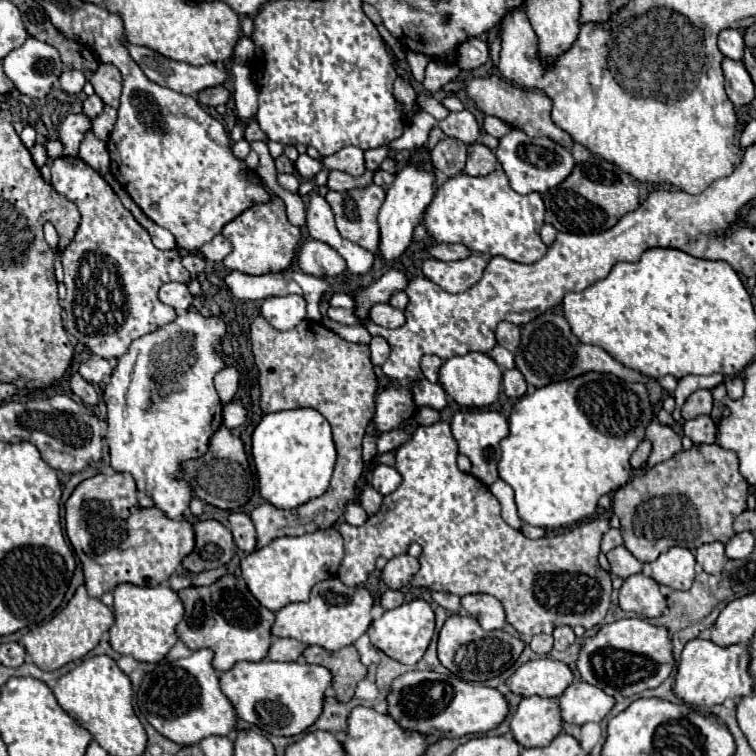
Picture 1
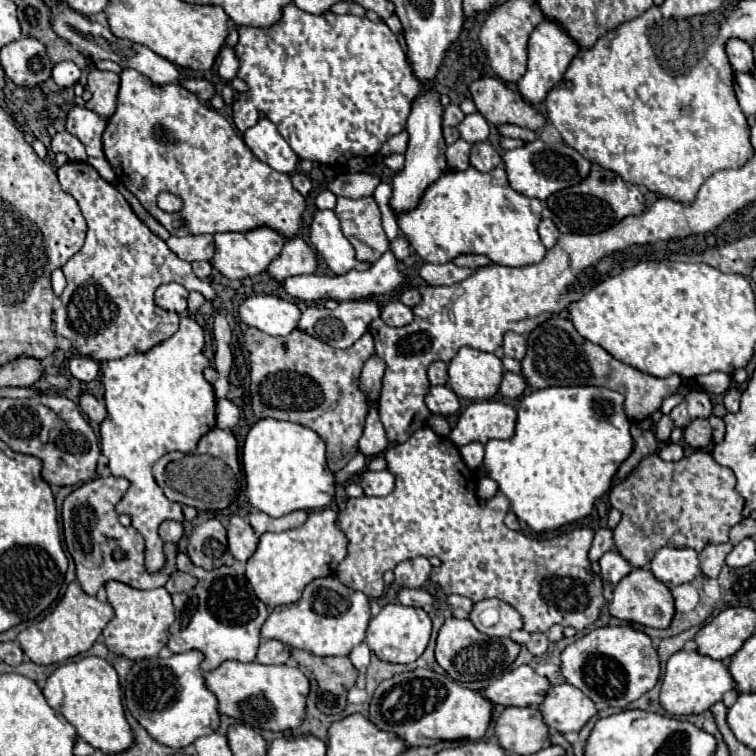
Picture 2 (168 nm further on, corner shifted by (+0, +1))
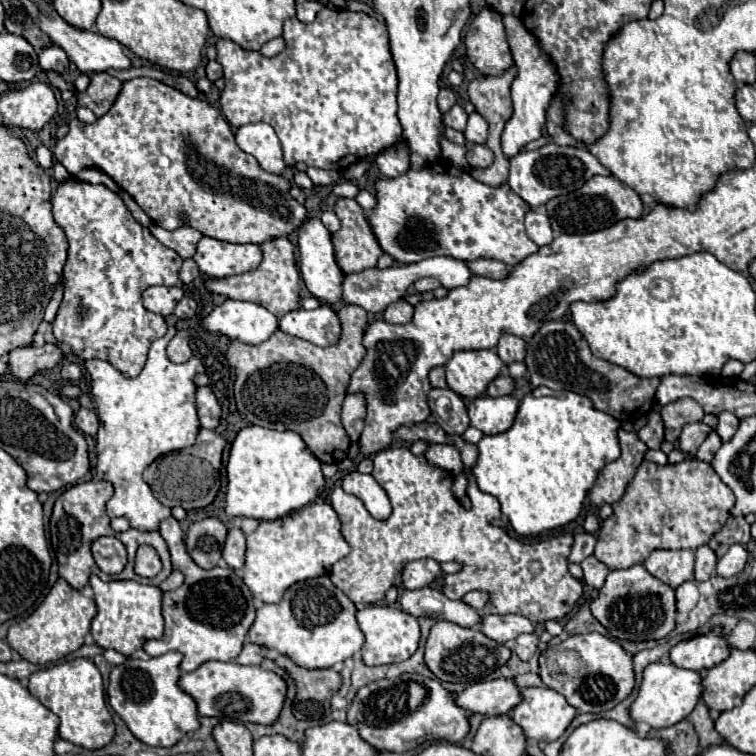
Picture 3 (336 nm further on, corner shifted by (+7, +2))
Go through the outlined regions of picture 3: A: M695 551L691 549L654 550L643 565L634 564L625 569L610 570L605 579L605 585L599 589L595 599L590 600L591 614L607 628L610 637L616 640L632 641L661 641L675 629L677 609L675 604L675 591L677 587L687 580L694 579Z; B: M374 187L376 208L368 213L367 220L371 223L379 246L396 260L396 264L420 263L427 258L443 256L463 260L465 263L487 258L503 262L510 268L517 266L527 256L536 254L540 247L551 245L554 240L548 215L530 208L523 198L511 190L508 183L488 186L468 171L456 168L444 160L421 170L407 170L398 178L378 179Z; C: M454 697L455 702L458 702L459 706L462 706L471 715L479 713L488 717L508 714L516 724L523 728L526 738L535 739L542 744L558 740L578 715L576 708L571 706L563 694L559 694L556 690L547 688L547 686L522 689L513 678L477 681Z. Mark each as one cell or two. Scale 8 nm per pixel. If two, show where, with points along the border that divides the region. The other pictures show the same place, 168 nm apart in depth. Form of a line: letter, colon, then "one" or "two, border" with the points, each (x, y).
A: two, border (641, 565), (652, 575), (674, 588)
B: two, border (531, 208), (523, 219), (525, 233), (536, 245), (540, 246)
C: two, border (522, 689), (520, 701), (509, 714)

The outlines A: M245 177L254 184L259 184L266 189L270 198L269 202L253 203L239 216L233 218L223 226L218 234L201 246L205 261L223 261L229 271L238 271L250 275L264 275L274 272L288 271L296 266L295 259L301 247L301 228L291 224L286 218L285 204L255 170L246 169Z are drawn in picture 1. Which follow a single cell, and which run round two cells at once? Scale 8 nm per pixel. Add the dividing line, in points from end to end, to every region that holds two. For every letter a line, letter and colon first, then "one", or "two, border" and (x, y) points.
A: two, border (221, 234), (231, 244), (231, 250), (223, 258), (223, 261)

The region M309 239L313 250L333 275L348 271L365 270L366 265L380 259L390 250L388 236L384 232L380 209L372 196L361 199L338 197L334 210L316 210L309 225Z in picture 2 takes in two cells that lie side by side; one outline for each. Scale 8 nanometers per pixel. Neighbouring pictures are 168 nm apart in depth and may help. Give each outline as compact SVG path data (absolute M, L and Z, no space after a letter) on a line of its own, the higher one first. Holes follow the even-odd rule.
M372 196L361 199L338 197L334 214L340 220L344 237L354 247L357 261L369 265L390 250L380 209Z
M316 210L309 233L313 250L333 275L344 275L354 269L365 270L366 264L357 261L354 247L344 237L334 210Z

